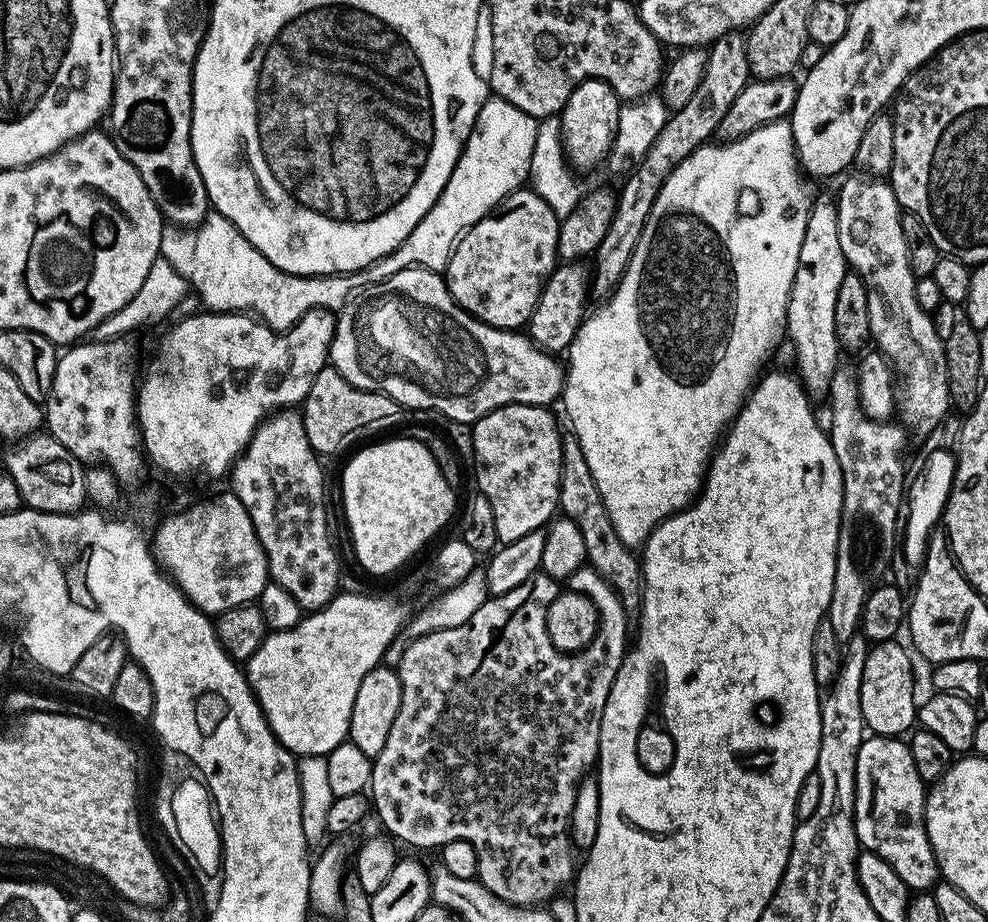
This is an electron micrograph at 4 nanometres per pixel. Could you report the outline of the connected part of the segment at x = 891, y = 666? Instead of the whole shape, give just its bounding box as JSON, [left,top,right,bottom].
[862,643,918,738]

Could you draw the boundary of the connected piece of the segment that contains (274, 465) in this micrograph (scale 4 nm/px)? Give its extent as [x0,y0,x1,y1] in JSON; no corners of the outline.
[230,407,341,610]

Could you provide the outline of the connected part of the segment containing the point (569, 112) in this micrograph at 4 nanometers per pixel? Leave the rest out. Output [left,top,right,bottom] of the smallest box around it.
[559,80,622,165]

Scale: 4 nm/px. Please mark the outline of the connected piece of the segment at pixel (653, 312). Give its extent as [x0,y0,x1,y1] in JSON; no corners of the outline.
[562,119,814,550]

